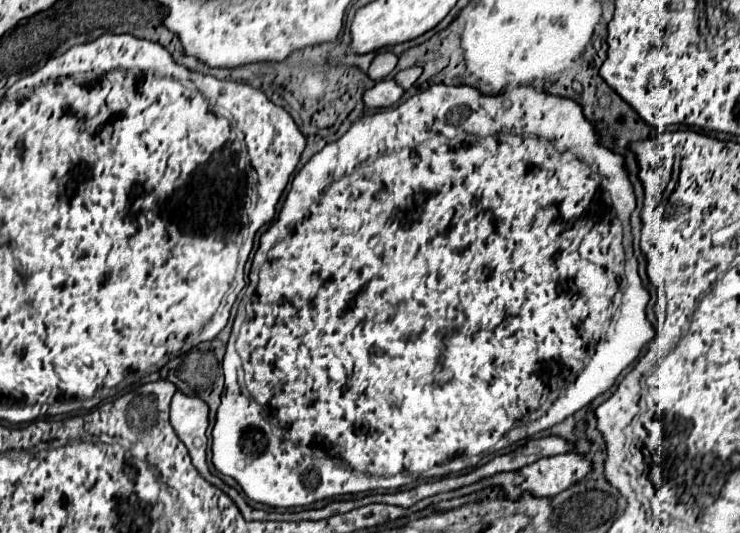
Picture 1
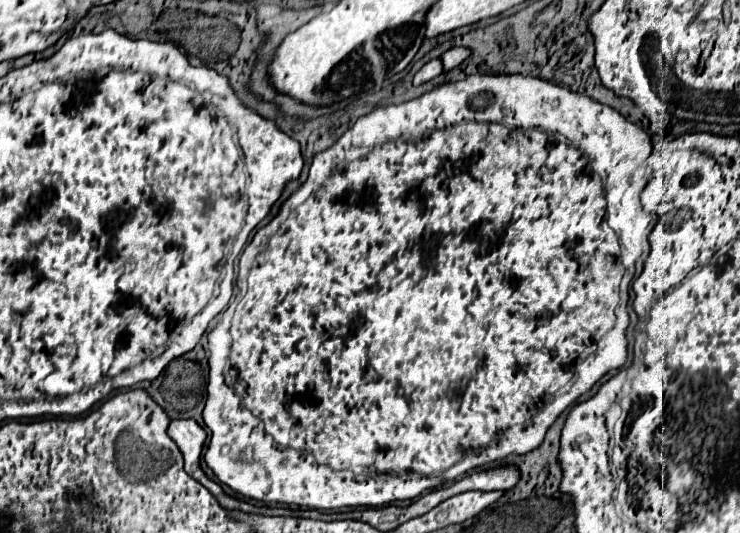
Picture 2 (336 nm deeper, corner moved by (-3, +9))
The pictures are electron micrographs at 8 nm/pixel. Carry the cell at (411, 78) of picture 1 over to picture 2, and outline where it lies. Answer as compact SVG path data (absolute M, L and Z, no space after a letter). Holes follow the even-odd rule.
M450 48L440 56L440 62L444 66L444 72L450 72L452 68L456 68L460 62L464 62L470 56L468 48Z

